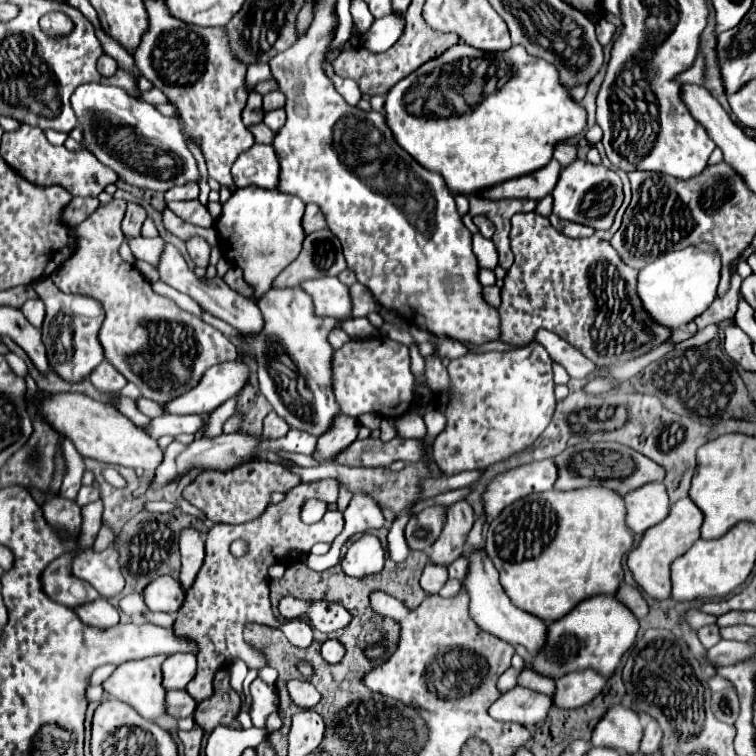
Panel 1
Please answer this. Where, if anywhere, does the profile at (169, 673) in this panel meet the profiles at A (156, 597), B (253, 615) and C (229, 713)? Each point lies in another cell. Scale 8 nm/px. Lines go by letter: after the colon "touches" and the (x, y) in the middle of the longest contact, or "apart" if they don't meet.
A: apart
B: touches (195, 671)
C: apart

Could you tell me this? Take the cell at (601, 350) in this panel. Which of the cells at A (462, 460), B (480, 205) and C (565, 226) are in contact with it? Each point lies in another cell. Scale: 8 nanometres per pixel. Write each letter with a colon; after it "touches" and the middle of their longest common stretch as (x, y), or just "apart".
A: touches (525, 345)
B: touches (509, 235)
C: touches (564, 234)

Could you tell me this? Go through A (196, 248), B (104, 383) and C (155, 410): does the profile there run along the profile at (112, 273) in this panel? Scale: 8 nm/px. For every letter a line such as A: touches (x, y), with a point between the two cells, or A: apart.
A: apart
B: touches (116, 370)
C: touches (153, 400)

